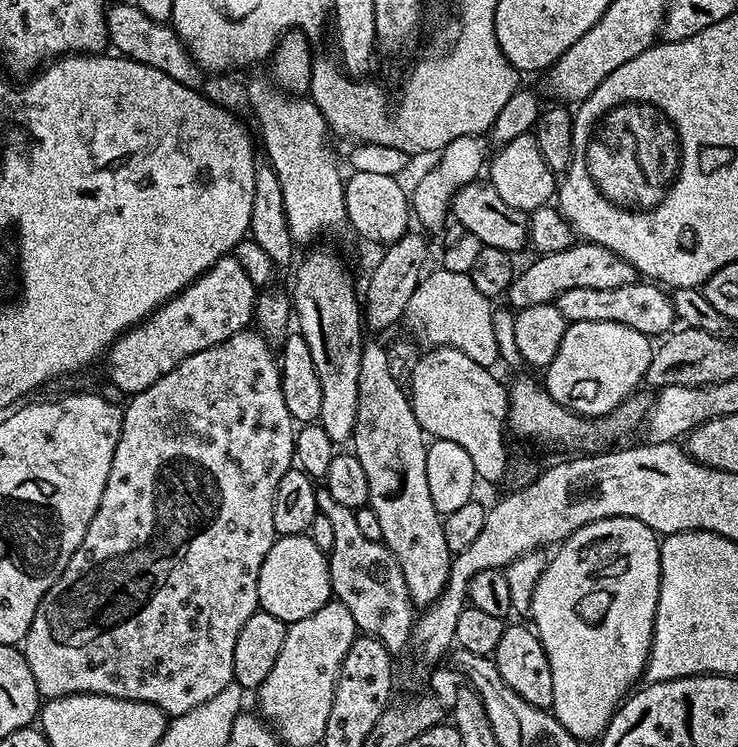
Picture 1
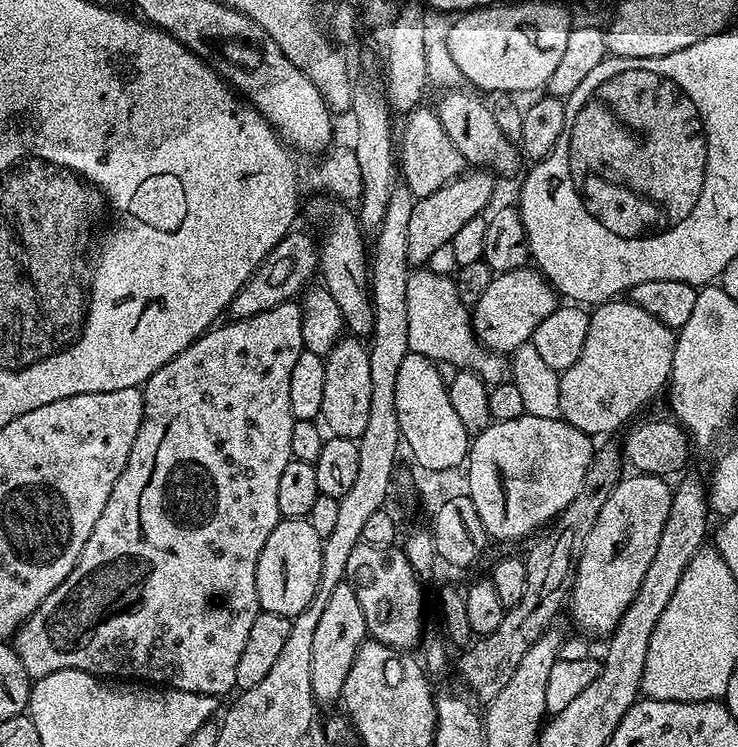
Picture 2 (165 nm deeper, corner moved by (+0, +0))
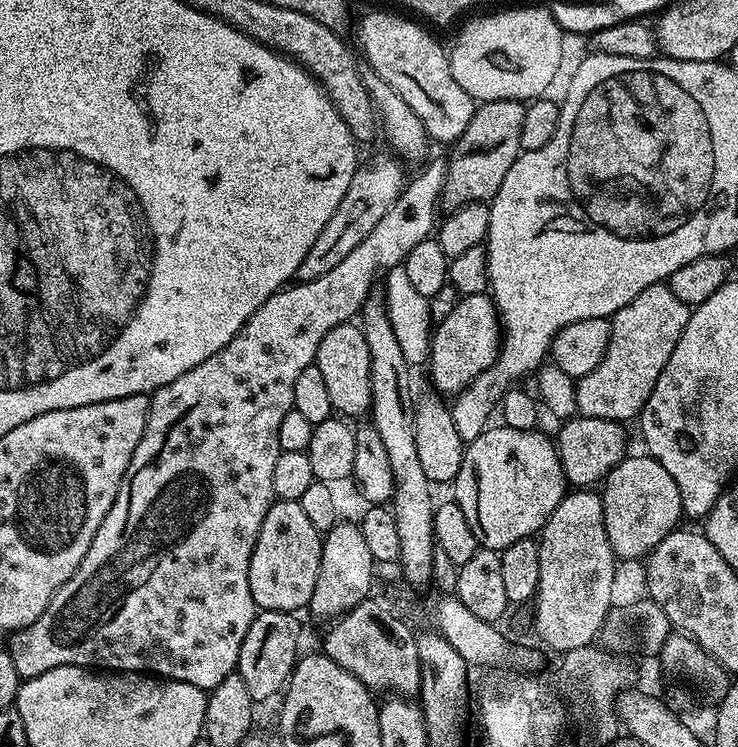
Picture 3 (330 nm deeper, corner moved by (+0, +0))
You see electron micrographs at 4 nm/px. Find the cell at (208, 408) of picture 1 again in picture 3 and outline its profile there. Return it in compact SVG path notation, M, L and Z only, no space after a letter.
M428 164L424 173L416 177L400 193L394 206L390 208L370 230L368 237L358 245L334 270L326 270L313 280L300 280L274 295L258 308L256 313L248 319L246 326L242 326L239 334L218 354L214 354L194 370L182 374L182 378L174 378L166 386L157 388L151 393L148 401L148 421L144 427L142 438L138 442L138 450L134 450L134 458L130 458L130 466L120 484L118 494L102 522L98 526L98 534L94 534L94 542L90 542L90 550L86 550L86 558L78 566L74 575L50 598L50 606L42 610L42 614L28 628L15 633L10 644L14 670L18 670L21 681L34 678L38 674L46 674L46 670L54 670L58 666L78 666L93 670L111 670L113 672L130 672L133 674L155 674L166 680L181 680L190 682L194 686L210 690L226 678L226 674L237 671L236 663L242 650L242 642L246 638L246 630L250 630L250 622L254 622L257 614L256 603L250 594L250 558L254 546L258 542L258 530L262 530L262 522L276 500L274 494L274 466L280 457L280 443L278 442L278 426L282 426L282 418L293 411L294 382L298 382L298 374L306 370L306 366L314 363L318 354L318 346L330 330L339 324L347 324L353 319L352 315L359 313L369 303L368 295L372 292L372 283L376 280L376 272L383 273L389 268L397 267L405 259L414 246L433 235L438 224L436 216L436 203L444 192L444 183L448 180L448 172L440 164Z

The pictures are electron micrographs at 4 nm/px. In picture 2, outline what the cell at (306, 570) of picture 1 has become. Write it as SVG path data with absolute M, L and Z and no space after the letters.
M284 518L278 526L274 526L274 530L270 530L270 538L266 538L262 554L258 554L256 567L258 602L263 611L293 618L306 610L318 590L319 575L322 574L323 546L323 539L314 534L314 526L310 526L306 518Z

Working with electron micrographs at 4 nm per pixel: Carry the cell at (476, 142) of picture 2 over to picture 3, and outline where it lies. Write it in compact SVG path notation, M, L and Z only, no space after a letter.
M392 12L366 13L360 20L360 48L364 51L369 66L372 67L371 71L381 76L392 87L394 94L398 94L402 102L406 102L406 106L410 106L410 110L418 114L427 139L437 140L440 144L452 144L463 137L470 118L476 113L478 104L470 94L466 94L466 90L462 90L462 86L458 86L458 82L454 82L454 74L450 70L449 53L446 48L443 48L427 32L429 29L423 23L412 20L403 20L402 17L395 16Z

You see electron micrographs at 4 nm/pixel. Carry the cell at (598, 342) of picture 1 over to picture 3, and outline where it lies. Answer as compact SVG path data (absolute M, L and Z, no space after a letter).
M667 283L652 284L642 290L626 306L622 306L611 316L612 338L608 344L607 354L588 376L578 380L578 412L581 416L606 418L617 422L635 421L644 404L654 390L656 380L662 374L666 362L670 362L670 354L674 354L674 346L678 346L678 338L682 338L682 330L686 330L686 322L690 315L689 305L684 304Z

